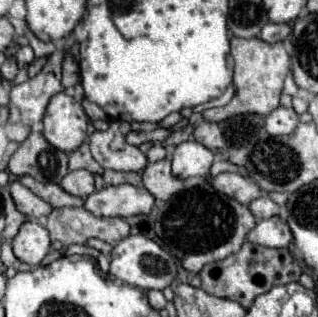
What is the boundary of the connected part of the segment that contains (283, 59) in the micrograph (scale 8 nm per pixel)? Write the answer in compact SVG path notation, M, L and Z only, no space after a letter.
M231 38L231 56L235 60L235 76L233 76L233 88L235 96L229 104L221 108L209 108L203 112L203 118L207 122L221 122L235 114L261 114L267 116L275 108L279 108L279 96L283 90L285 74L289 72L289 56L283 48L283 42L269 44L261 38Z

